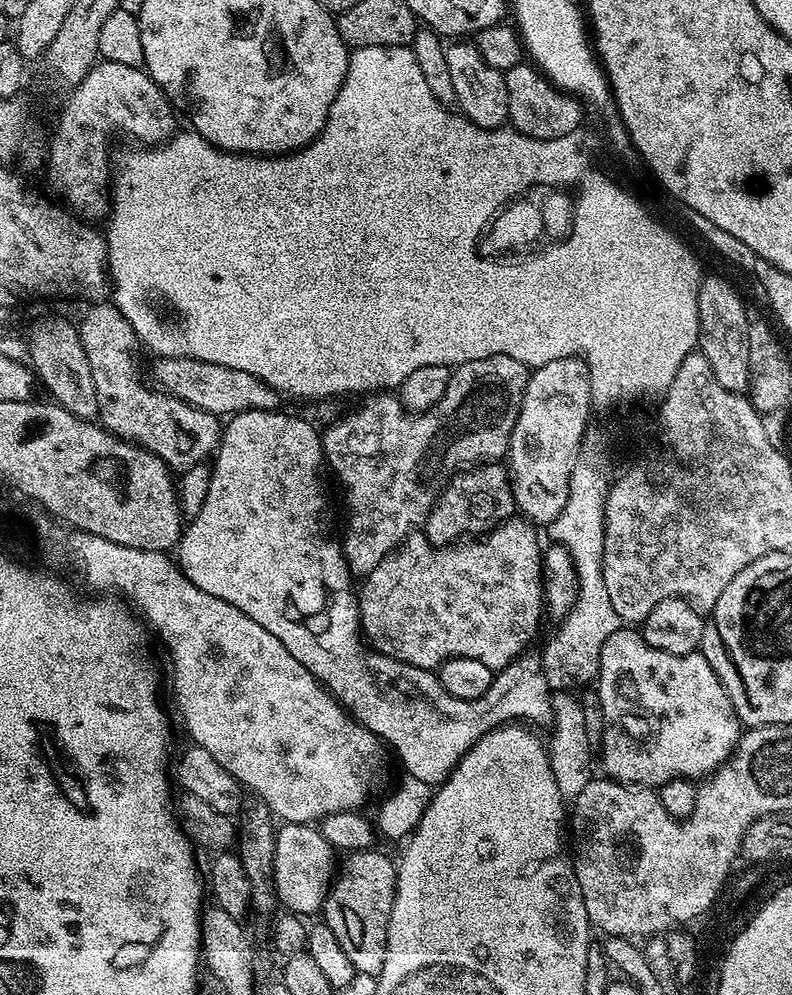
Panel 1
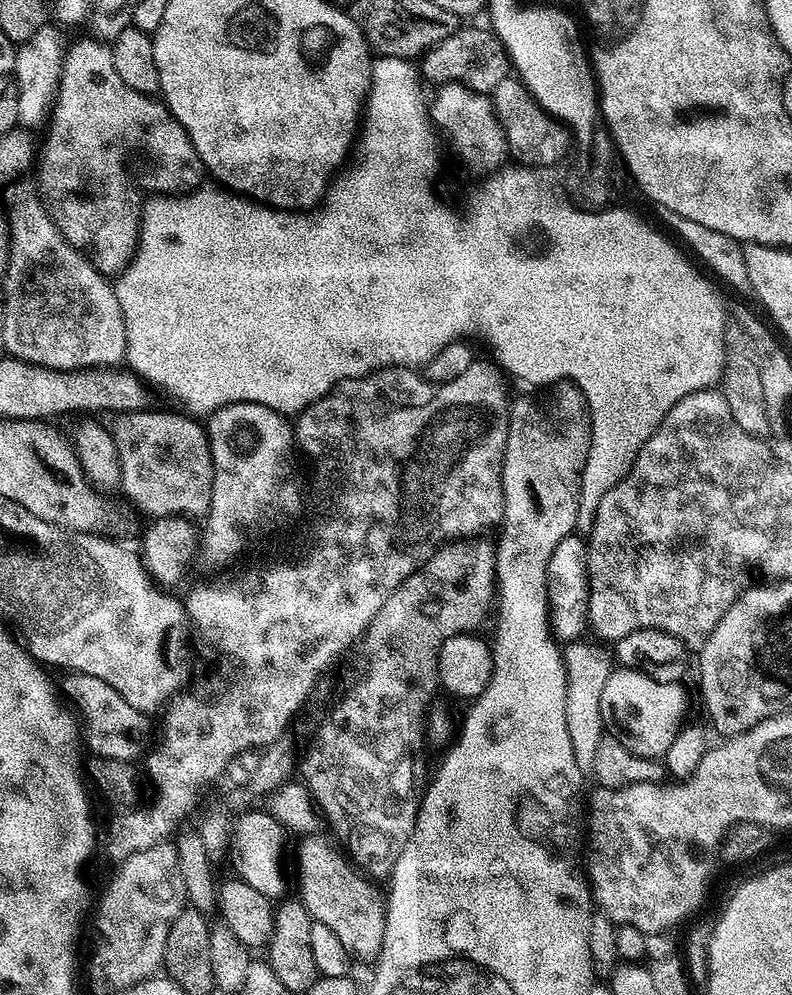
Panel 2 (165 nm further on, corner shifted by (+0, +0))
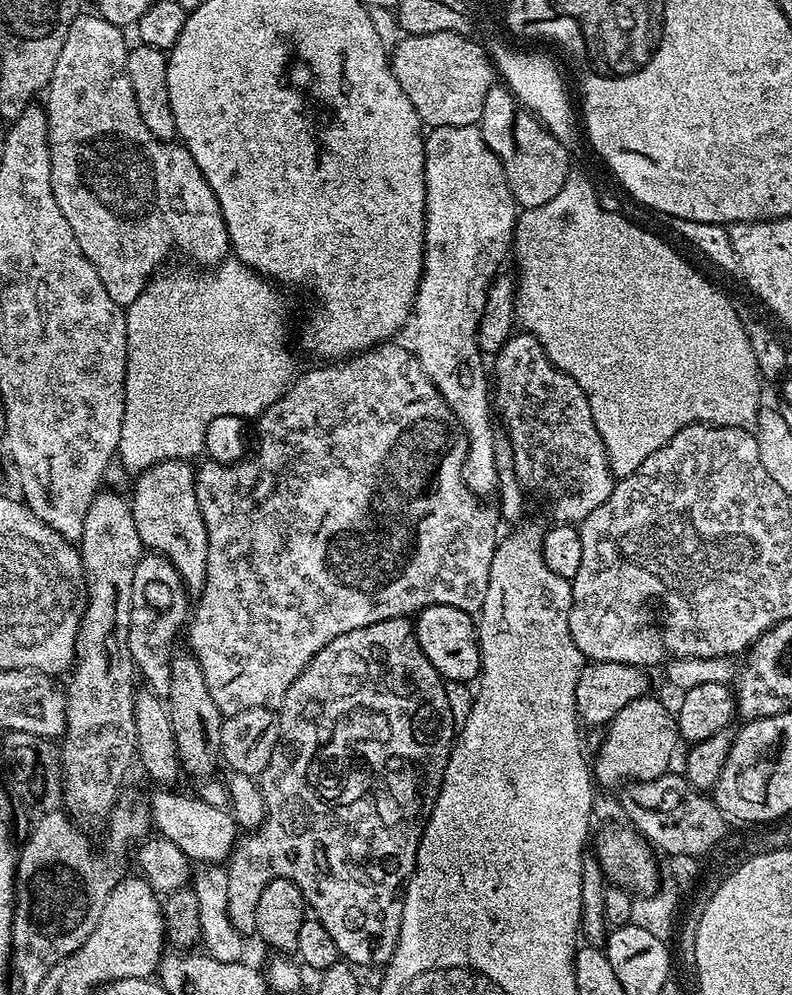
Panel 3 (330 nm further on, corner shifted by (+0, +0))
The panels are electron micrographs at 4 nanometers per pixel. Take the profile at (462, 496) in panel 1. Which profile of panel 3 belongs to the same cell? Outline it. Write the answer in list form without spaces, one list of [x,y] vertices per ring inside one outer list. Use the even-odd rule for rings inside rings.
[[[406,616],[386,618],[386,622],[374,622],[374,626],[350,630],[350,634],[334,638],[334,642],[330,642],[304,667],[303,674],[292,683],[278,709],[278,735],[272,746],[270,762],[266,762],[258,777],[264,799],[263,811],[266,813],[263,824],[252,834],[252,844],[248,844],[248,860],[244,860],[244,852],[233,851],[226,868],[229,878],[228,916],[239,932],[252,934],[256,931],[256,892],[248,892],[248,888],[240,884],[240,876],[244,876],[244,872],[252,872],[252,864],[256,864],[256,852],[264,856],[264,864],[260,864],[260,868],[272,868],[272,872],[292,872],[292,881],[306,894],[309,909],[316,904],[404,904],[404,889],[412,869],[416,867],[418,842],[434,810],[434,802],[440,793],[442,778],[458,735],[458,718],[456,722],[452,714],[452,700],[444,687],[444,677],[434,670],[434,666],[430,666],[430,658],[426,658],[422,646],[416,641],[415,623]]]

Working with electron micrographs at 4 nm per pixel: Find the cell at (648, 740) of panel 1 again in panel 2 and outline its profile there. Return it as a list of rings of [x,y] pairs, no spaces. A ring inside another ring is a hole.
[[[617,667],[610,672],[602,693],[601,710],[607,735],[618,738],[626,750],[644,757],[645,761],[664,757],[686,720],[688,696],[684,686],[680,682],[658,682],[633,668]]]

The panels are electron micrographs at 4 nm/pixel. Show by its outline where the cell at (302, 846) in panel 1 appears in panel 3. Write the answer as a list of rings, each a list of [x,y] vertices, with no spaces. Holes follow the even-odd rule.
[[[156,790],[152,796],[151,823],[161,837],[181,848],[192,862],[215,865],[231,857],[238,841],[238,825],[231,811],[223,812],[204,800],[192,796],[179,796],[176,790]]]

